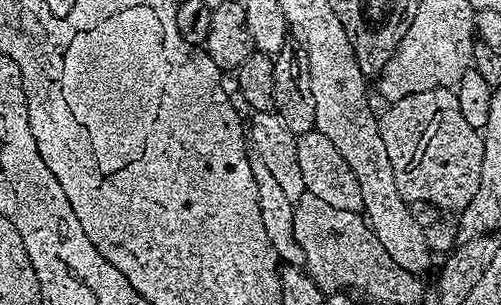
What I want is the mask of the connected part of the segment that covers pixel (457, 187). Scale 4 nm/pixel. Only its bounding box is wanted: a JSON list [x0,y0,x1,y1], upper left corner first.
[378,88,484,214]

